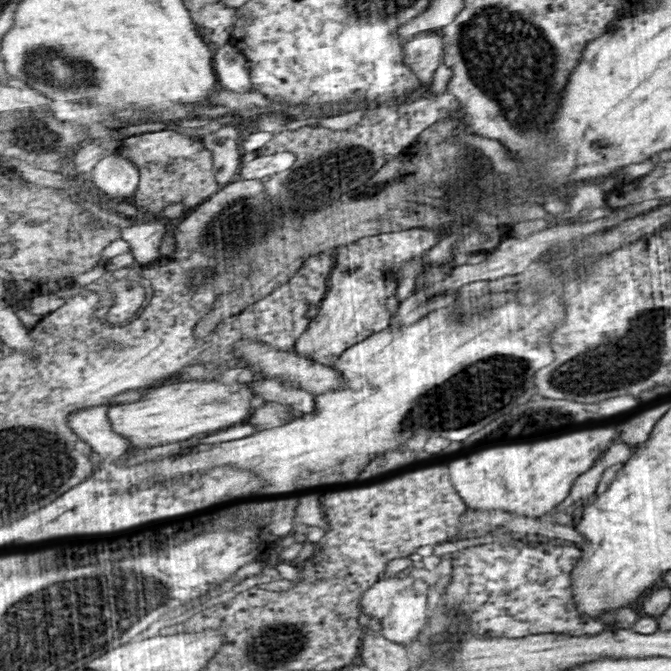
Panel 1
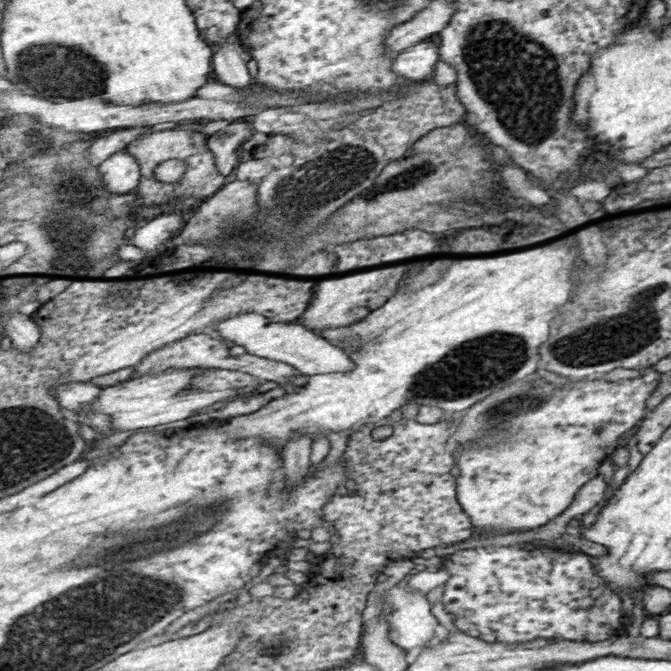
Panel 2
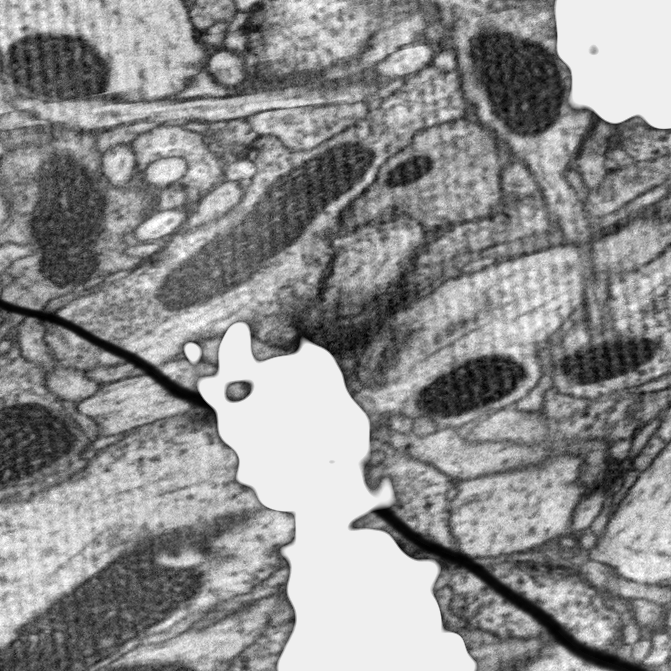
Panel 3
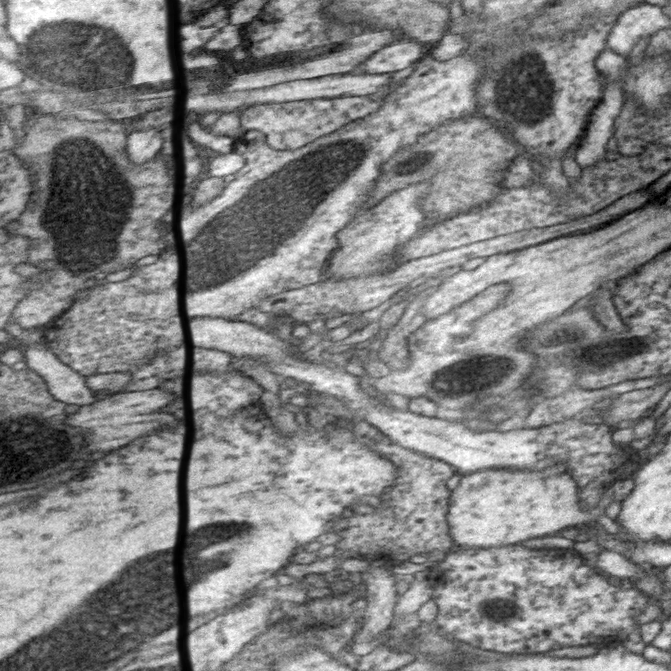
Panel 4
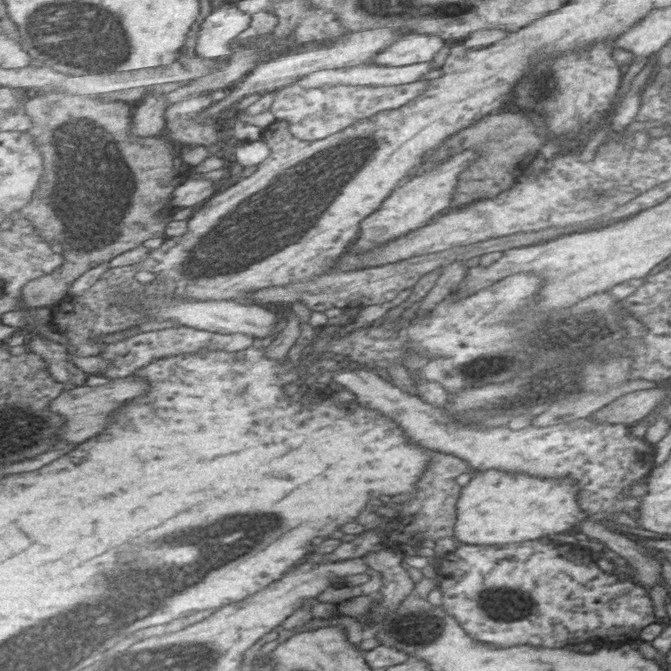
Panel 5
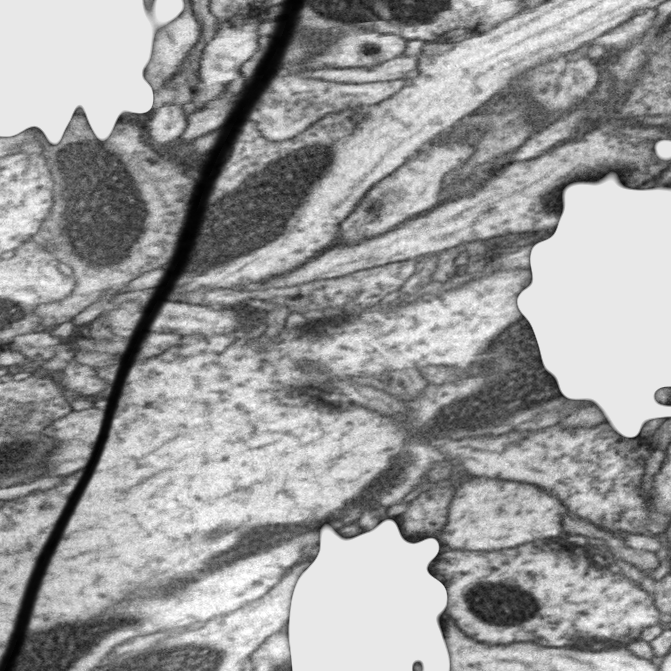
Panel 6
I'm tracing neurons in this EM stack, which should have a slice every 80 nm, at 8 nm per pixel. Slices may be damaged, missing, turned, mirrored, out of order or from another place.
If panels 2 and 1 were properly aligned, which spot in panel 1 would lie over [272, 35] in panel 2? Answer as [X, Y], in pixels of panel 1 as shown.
[273, 35]

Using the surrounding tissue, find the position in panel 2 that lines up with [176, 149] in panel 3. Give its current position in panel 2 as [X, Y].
[181, 149]

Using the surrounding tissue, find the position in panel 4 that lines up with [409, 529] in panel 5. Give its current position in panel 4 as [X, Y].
[399, 536]

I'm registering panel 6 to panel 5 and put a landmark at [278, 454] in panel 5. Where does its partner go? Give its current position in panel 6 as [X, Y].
[263, 459]

